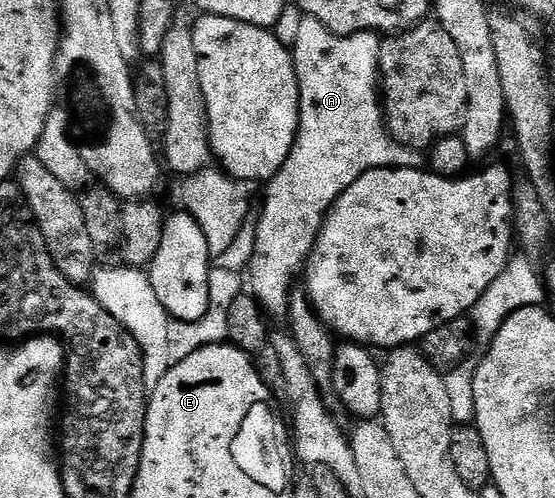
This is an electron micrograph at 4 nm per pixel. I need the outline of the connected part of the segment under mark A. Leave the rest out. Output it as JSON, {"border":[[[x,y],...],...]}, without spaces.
{"border":[[[305,16],[298,29],[293,30],[292,56],[300,87],[300,123],[292,151],[280,171],[265,186],[266,202],[258,217],[258,230],[254,233],[254,254],[250,257],[248,289],[263,314],[285,318],[290,312],[290,295],[294,276],[303,272],[310,253],[322,230],[324,215],[336,199],[360,175],[373,169],[417,169],[424,157],[413,145],[401,145],[390,136],[384,120],[384,105],[380,100],[379,34],[353,33],[347,37],[336,35],[315,17]]]}

